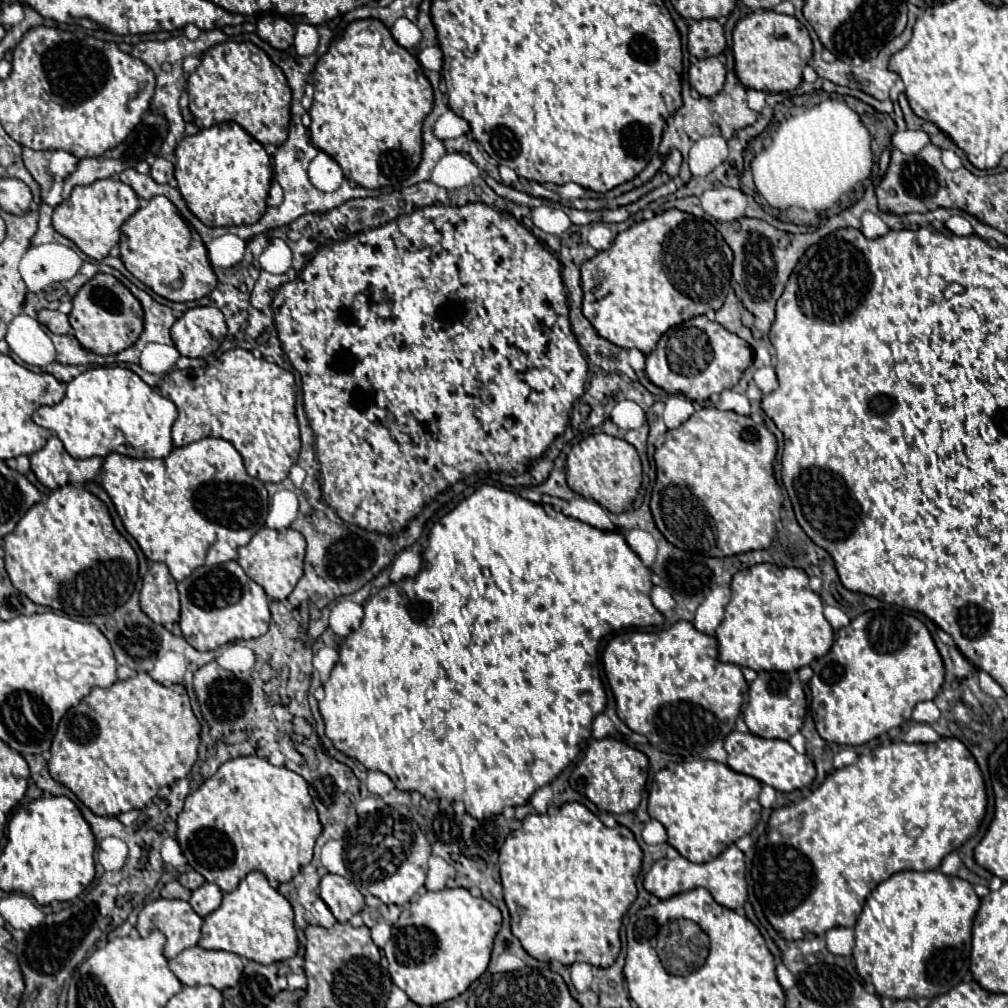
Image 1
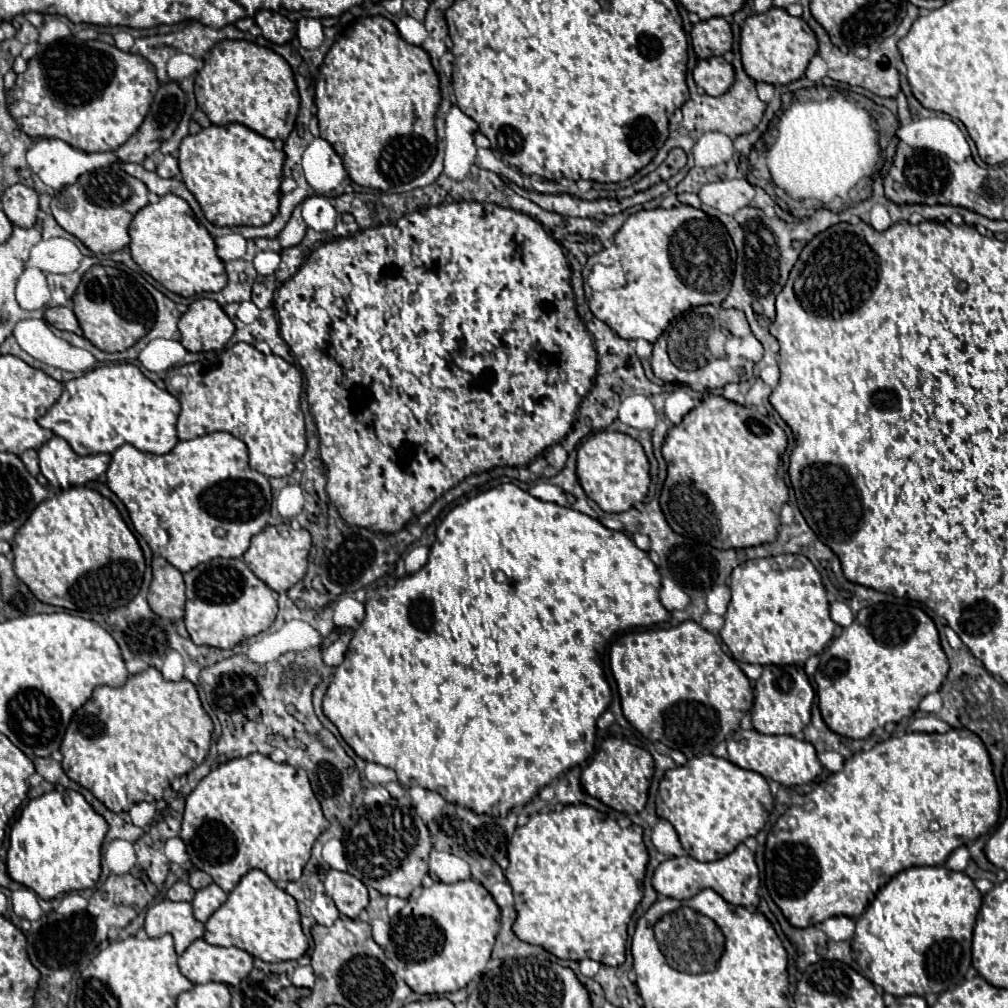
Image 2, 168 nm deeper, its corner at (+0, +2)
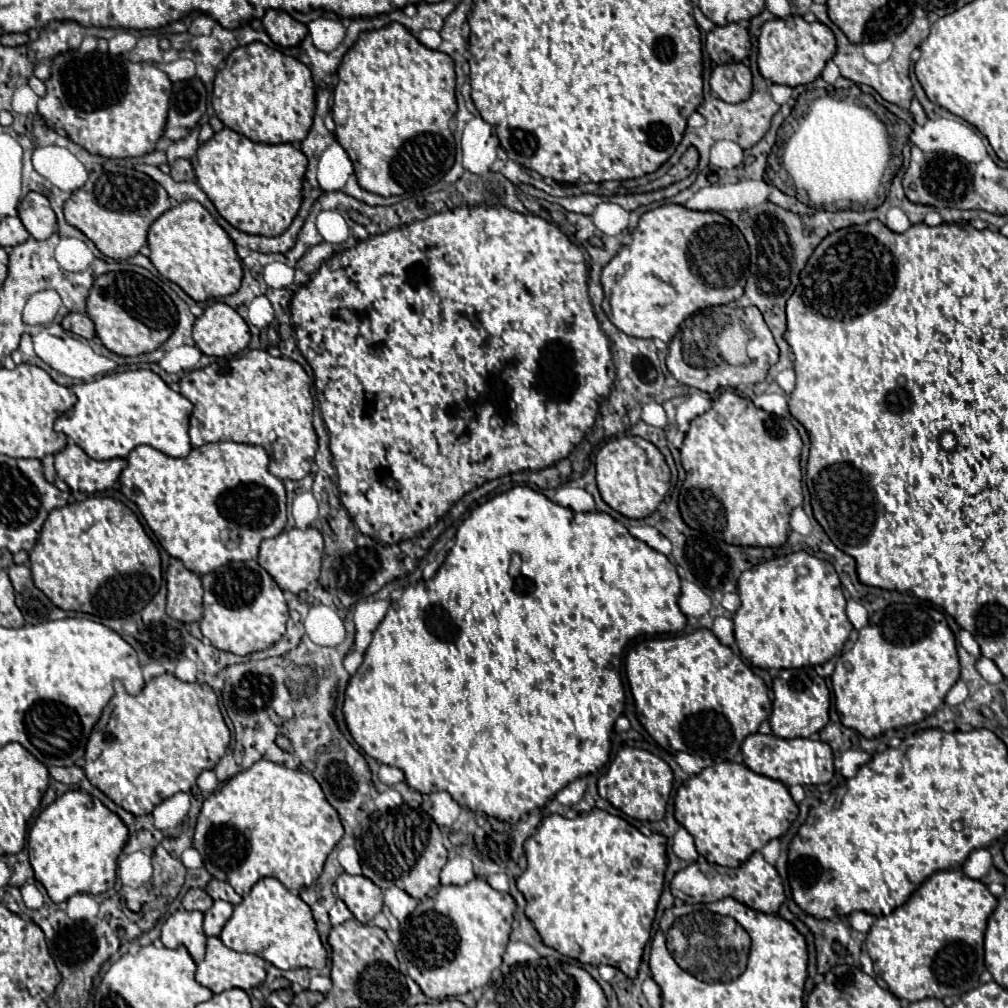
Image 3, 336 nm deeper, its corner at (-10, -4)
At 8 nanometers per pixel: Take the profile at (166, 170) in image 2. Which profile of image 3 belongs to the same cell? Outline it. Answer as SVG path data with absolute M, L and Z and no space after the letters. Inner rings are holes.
M182 158L172 164L170 176L174 180L178 180L178 182L182 182L182 180L196 180L196 174L194 174L194 168L192 168L190 160L182 160Z

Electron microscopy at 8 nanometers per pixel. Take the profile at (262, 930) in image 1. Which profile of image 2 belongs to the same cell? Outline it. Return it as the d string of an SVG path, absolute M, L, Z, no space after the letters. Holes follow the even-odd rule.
M250 870L228 900L206 920L204 940L212 946L234 946L264 962L298 960L308 950L308 940L300 928L296 900L280 890L262 870Z

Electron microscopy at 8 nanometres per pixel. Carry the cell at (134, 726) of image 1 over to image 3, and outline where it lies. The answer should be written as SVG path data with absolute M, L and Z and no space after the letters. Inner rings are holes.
M162 674L146 682L144 690L136 696L130 696L124 690L114 694L90 734L84 756L84 770L88 780L110 800L114 800L134 816L144 816L176 792L190 792L190 788L196 784L198 774L204 770L212 770L226 754L228 744L230 730L224 722L214 690L208 684L190 684L178 680L174 674Z

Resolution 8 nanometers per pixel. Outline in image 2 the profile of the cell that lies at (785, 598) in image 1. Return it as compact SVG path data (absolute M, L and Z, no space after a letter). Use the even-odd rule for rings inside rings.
M802 554L748 560L732 570L730 590L734 612L726 610L720 638L736 662L802 664L834 638L838 626L830 618L820 574Z

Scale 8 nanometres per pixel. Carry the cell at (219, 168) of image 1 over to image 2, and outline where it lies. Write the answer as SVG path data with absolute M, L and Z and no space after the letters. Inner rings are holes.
M212 124L182 140L178 164L182 182L214 226L264 226L276 216L284 154L258 132L242 124Z

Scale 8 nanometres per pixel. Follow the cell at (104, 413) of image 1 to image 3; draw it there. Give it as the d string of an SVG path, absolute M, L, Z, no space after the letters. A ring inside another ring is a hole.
M152 370L112 372L98 380L76 384L76 386L72 386L72 392L78 396L78 402L56 420L54 428L56 428L56 432L64 432L70 440L74 440L90 458L94 458L94 460L126 458L140 444L148 444L172 458L184 458L190 454L192 446L190 446L190 438L188 438L188 420L190 420L194 406L188 398L174 392Z

